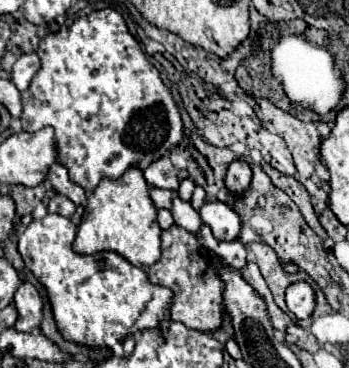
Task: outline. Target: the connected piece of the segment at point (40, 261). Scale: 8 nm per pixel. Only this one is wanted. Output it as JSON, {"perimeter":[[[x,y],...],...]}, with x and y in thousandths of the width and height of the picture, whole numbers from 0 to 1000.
{"perimeter":[[[135,582],[117,598],[95,598],[72,630],[54,641],[54,685],[72,707],[72,723],[95,739],[95,750],[135,783],[135,804],[152,837],[152,859],[169,902],[186,924],[244,935],[261,946],[324,946],[330,924],[347,929],[364,908],[387,908],[415,891],[450,891],[456,870],[484,864],[484,832],[496,793],[473,777],[438,777],[410,728],[381,723],[335,685],[284,685],[284,690],[221,690],[209,685],[209,652],[221,636],[221,614],[175,587]]]}

